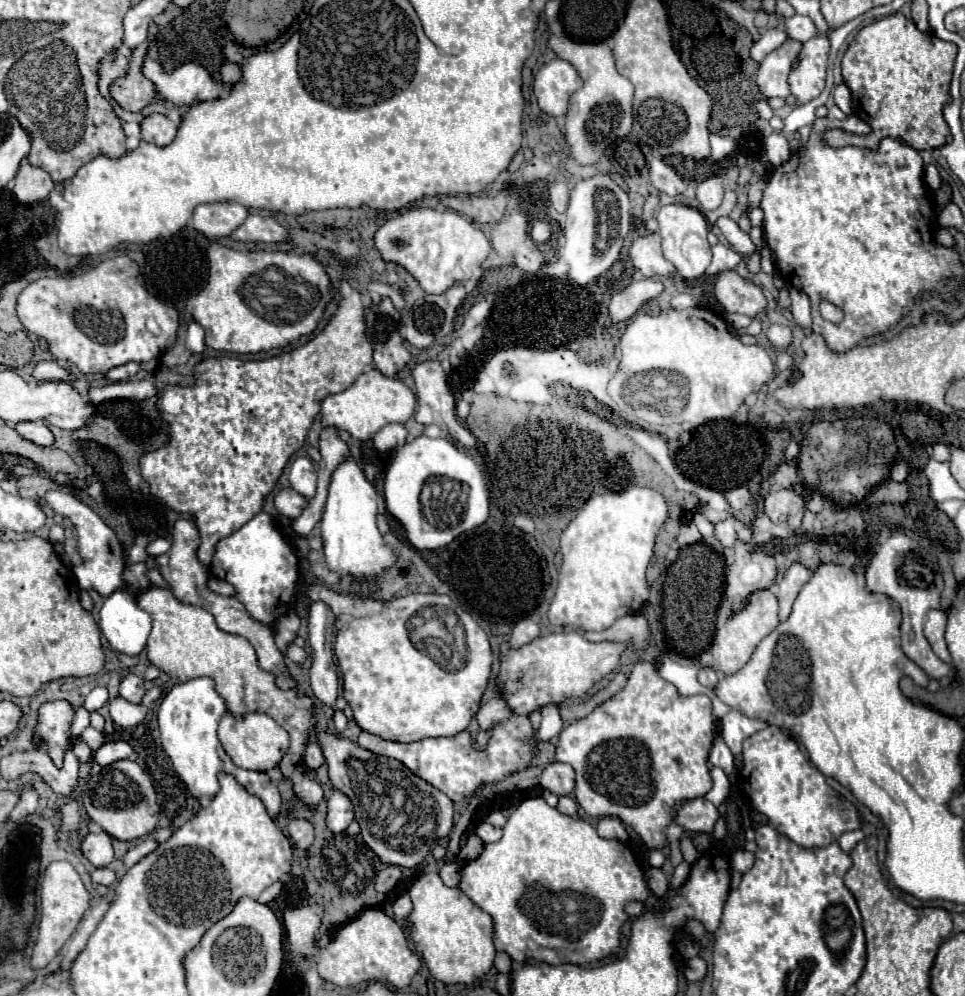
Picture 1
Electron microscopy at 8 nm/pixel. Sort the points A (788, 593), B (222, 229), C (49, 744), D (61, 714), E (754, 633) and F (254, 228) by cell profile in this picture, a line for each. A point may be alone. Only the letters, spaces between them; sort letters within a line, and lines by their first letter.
A
B
C D
E
F

